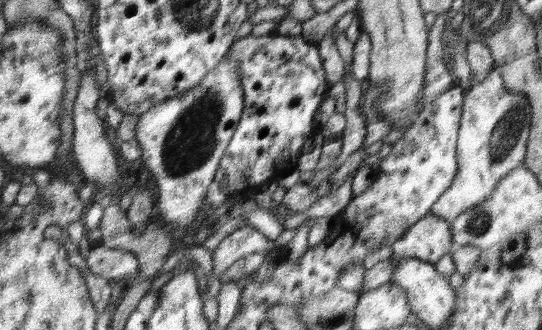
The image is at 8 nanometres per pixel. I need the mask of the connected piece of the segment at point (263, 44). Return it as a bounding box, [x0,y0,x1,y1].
[215,35,328,195]

